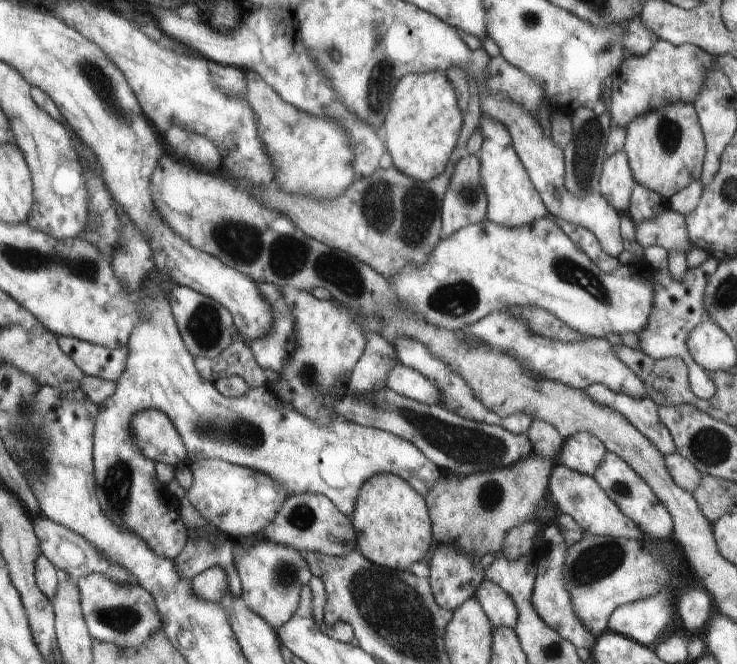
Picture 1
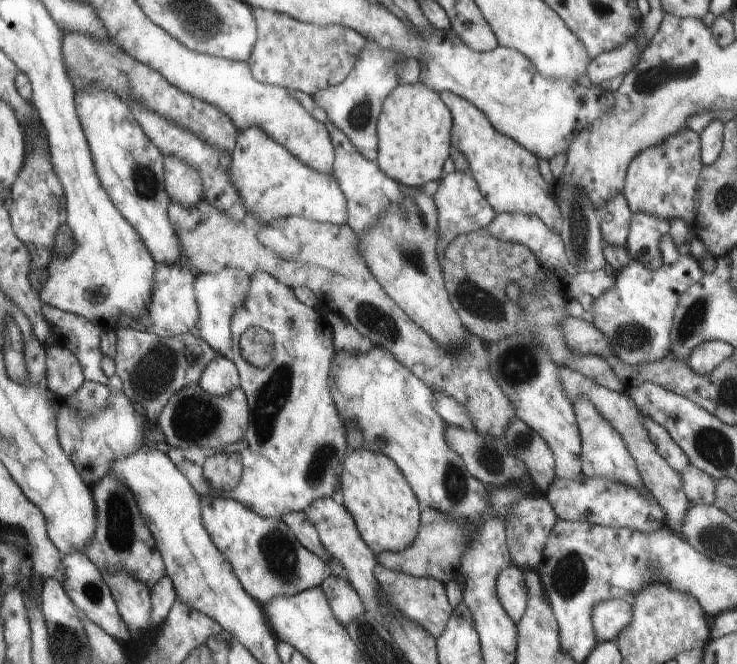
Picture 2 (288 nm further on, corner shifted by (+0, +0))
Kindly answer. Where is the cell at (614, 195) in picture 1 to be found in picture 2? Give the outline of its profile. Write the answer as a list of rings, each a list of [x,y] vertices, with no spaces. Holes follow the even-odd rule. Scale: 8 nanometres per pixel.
[[[623,194],[613,198],[609,204],[599,208],[601,214],[601,232],[607,246],[623,248],[629,238],[631,222],[633,222],[633,210],[629,208]]]

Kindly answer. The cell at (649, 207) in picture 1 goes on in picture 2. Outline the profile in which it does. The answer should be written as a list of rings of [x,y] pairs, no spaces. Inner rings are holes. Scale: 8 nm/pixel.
[[[633,214],[631,230],[625,248],[629,250],[633,260],[639,260],[647,266],[647,270],[659,270],[663,264],[661,254],[661,238],[667,236],[671,230],[671,222],[657,220],[645,214]]]

